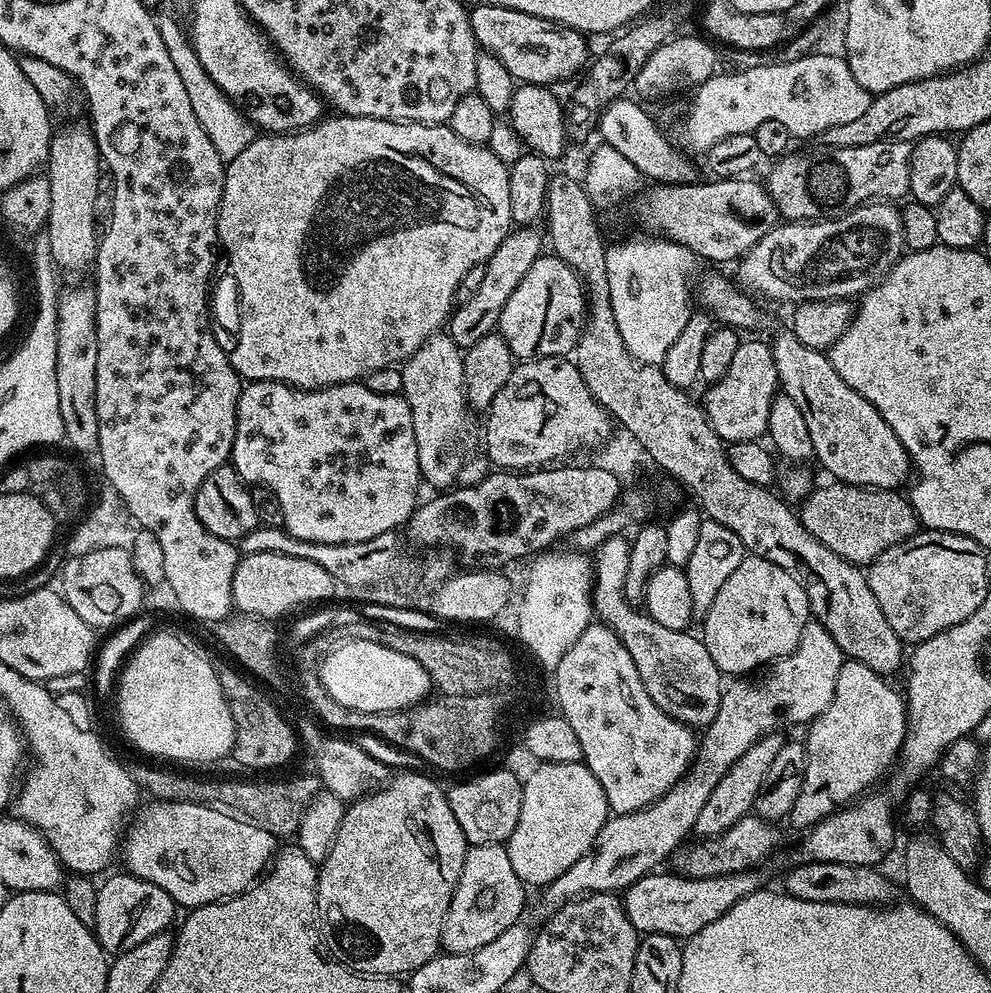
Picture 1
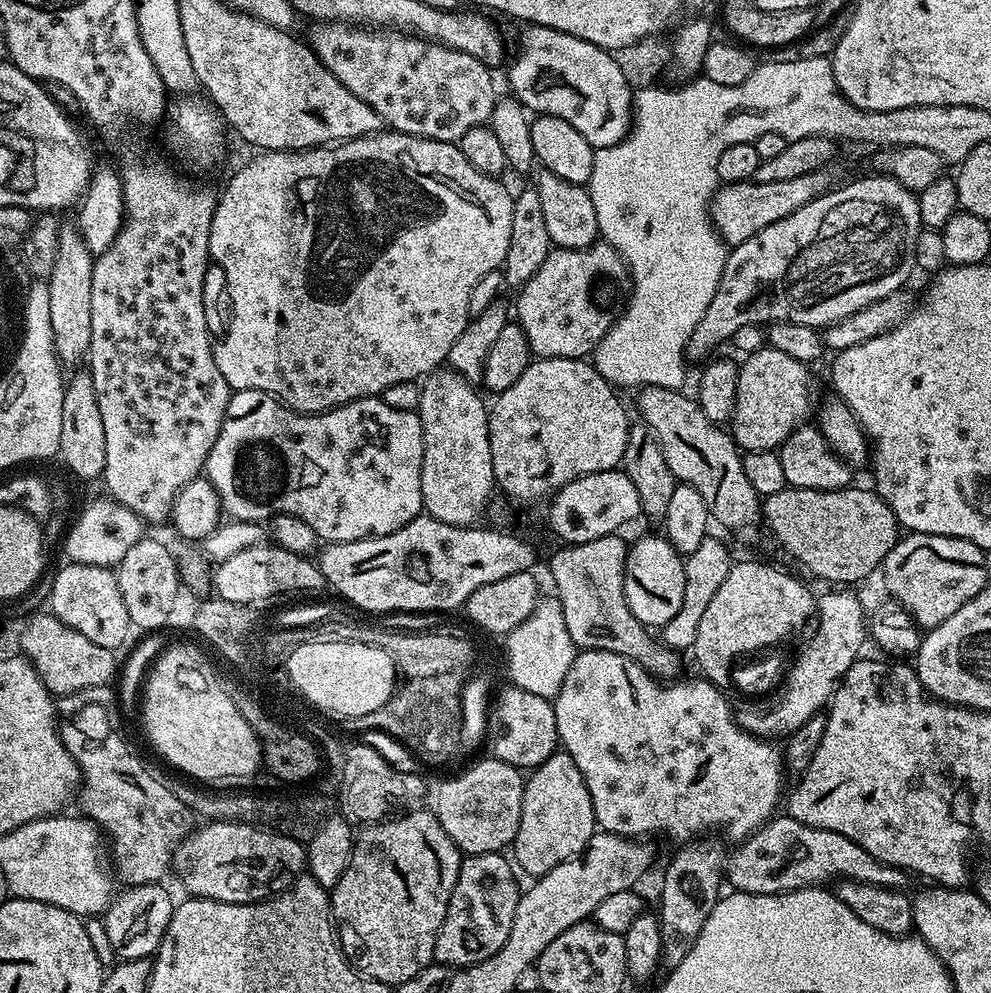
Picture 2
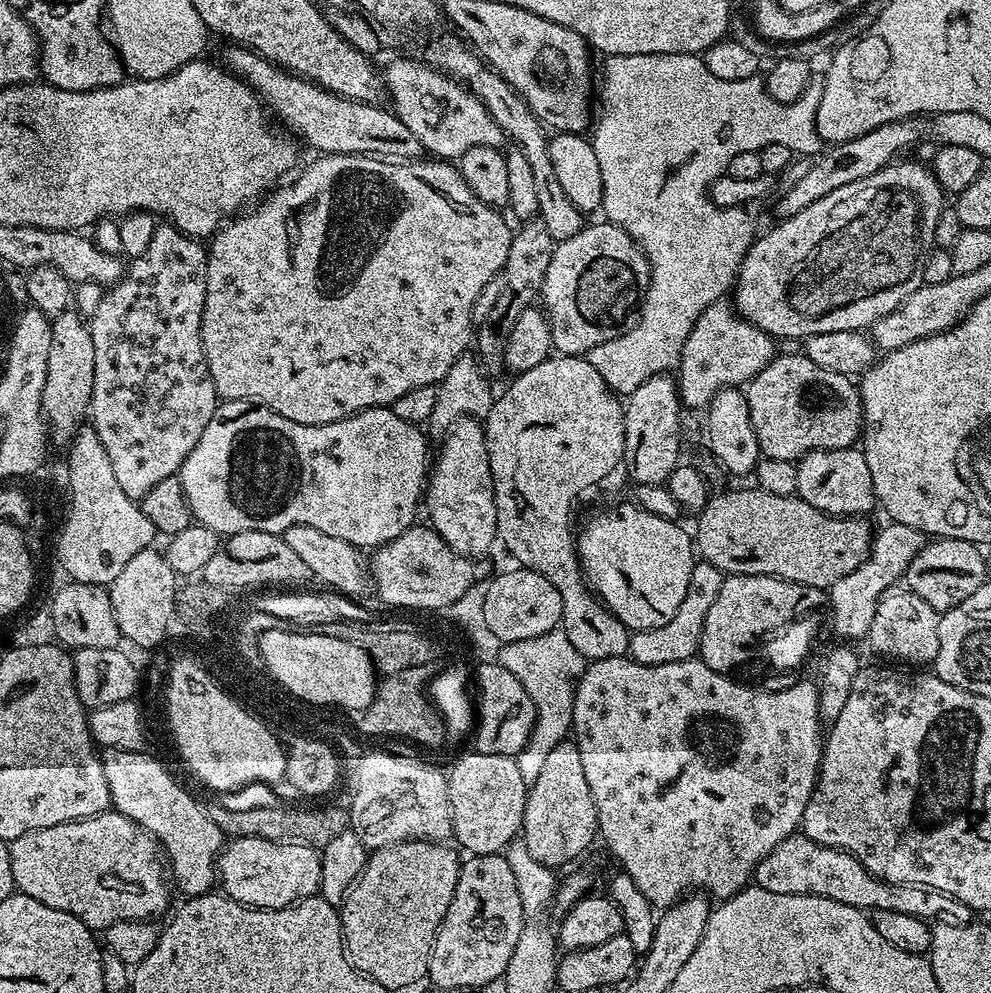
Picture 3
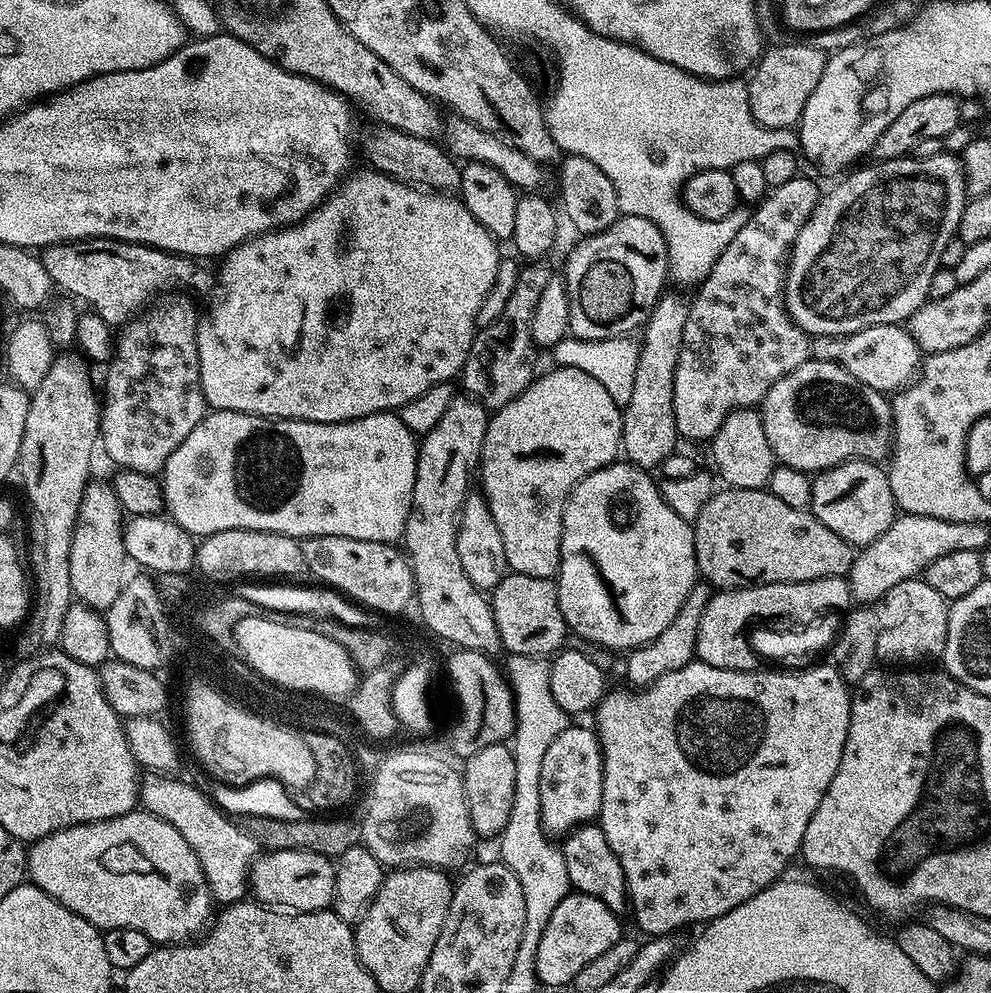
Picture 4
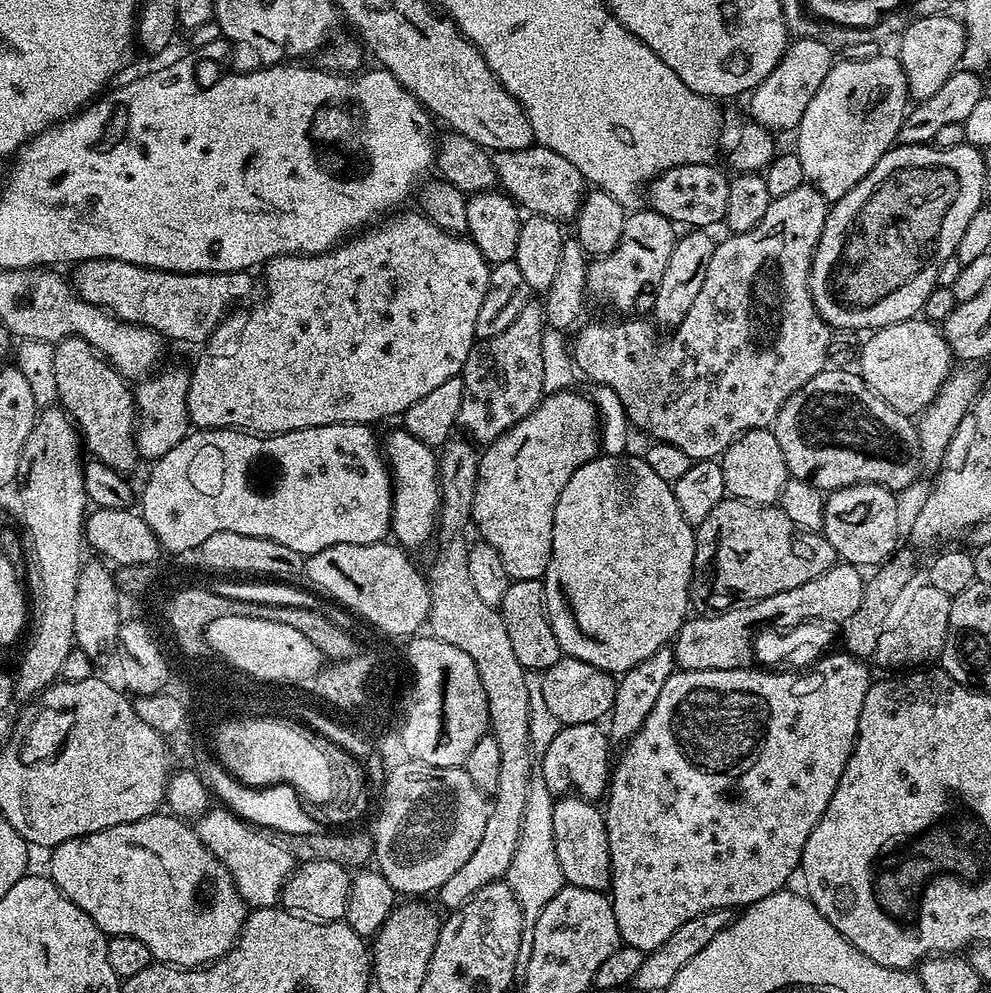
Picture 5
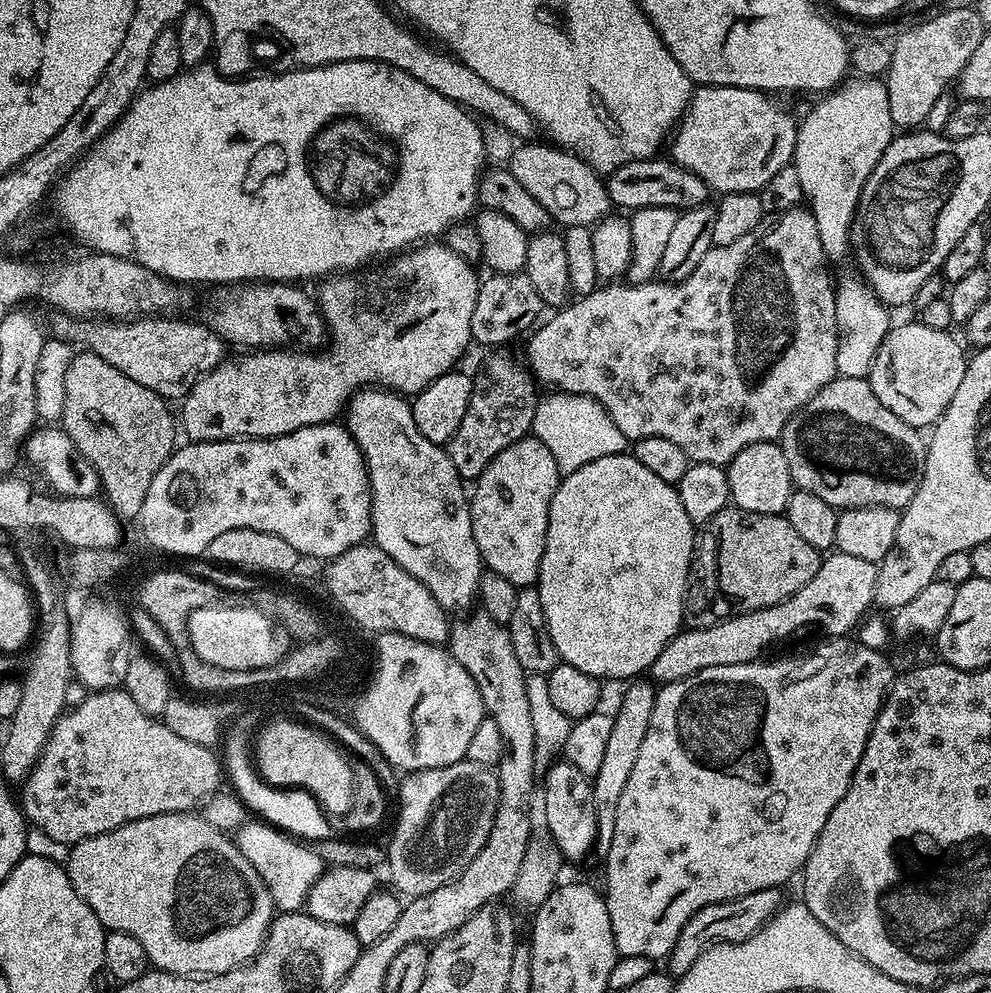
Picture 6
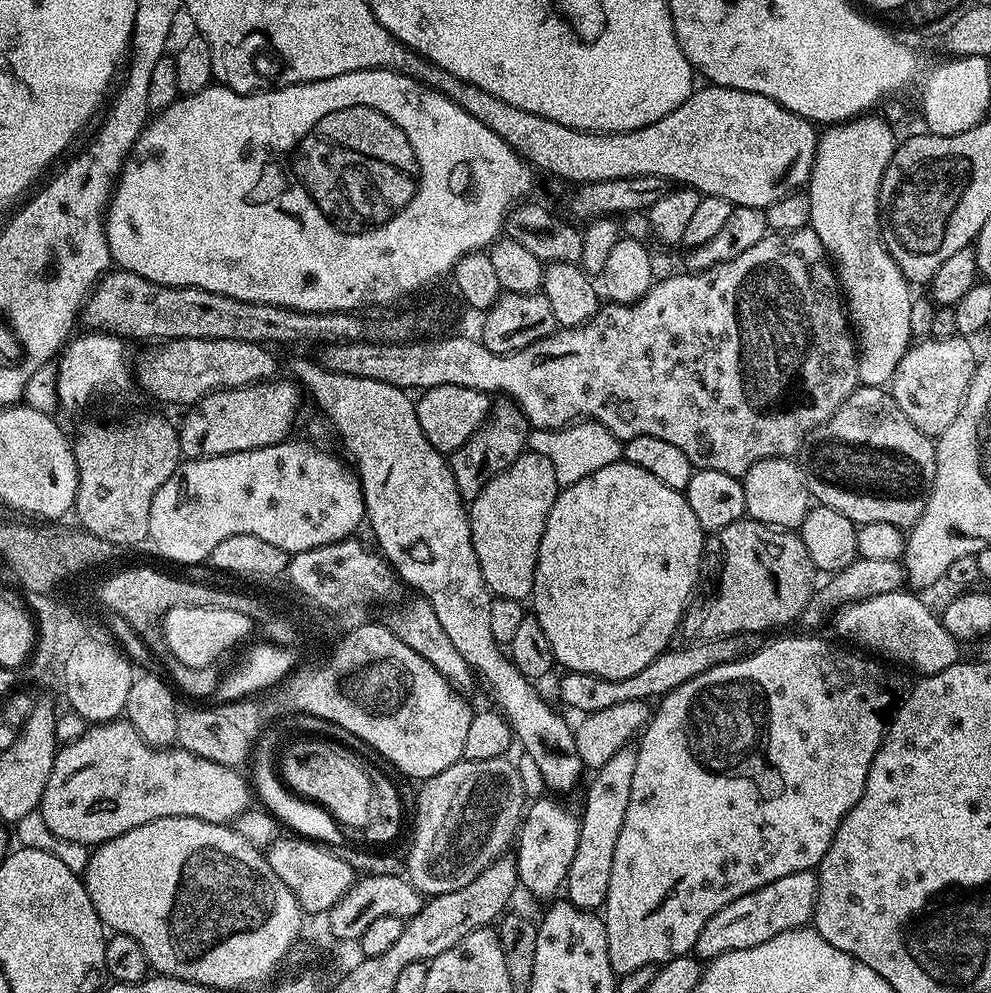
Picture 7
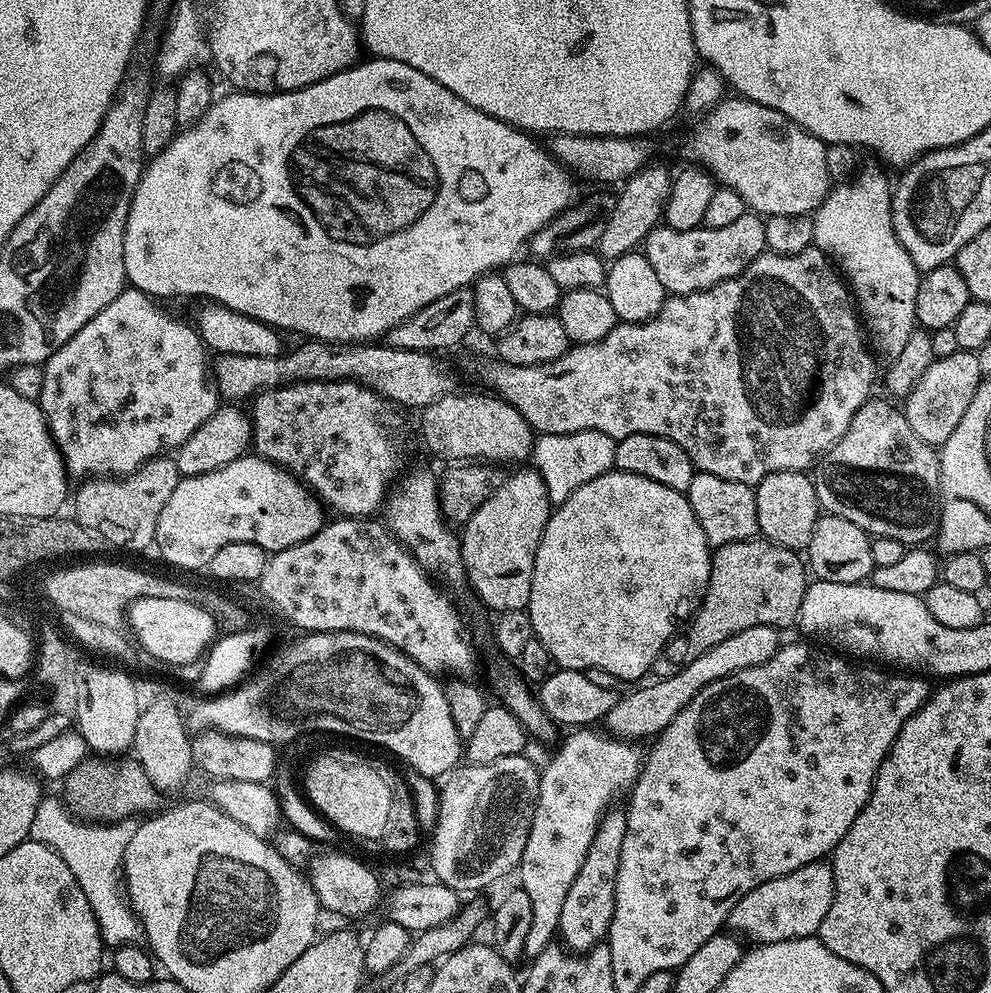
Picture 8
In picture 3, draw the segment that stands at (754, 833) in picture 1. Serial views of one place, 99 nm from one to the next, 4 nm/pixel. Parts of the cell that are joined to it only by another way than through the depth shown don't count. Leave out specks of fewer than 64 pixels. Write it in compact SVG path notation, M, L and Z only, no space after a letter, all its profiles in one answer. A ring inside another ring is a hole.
M803 834L787 836L762 862L758 862L754 880L759 887L770 890L770 894L794 894L795 896L817 896L842 902L846 906L859 908L865 914L878 910L895 910L898 914L912 914L914 918L938 924L966 926L973 923L974 913L960 900L955 900L934 886L921 884L891 884L879 880L856 856L841 848L822 846Z

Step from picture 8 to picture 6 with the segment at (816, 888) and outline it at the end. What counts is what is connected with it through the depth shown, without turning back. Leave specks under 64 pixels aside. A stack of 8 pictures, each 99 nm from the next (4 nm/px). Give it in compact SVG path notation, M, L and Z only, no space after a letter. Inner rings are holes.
M780 888L754 890L754 894L746 894L737 900L718 902L698 910L689 918L686 926L682 926L678 942L672 948L672 955L667 957L667 971L673 977L682 977L686 974L686 970L690 970L690 966L694 966L694 962L698 962L698 958L707 948L712 948L716 944L746 942L746 938L758 934L758 930L762 930L762 926L770 923L780 911L782 907L780 894L782 894Z

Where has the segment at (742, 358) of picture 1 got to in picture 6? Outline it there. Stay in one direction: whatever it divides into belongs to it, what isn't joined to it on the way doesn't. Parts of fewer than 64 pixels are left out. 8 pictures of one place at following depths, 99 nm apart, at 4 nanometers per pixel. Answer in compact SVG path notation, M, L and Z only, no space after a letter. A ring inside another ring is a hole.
M837 375L836 379L823 392L816 395L812 401L804 405L788 421L787 427L784 428L782 447L786 454L786 462L790 462L792 483L799 491L814 494L818 498L822 498L822 502L830 502L830 506L837 510L845 508L895 508L903 510L912 501L914 494L918 494L918 486L922 482L924 471L926 470L928 445L925 437L920 436L923 436L921 429L912 428L906 422L902 422L902 418L898 418L898 414L886 410L886 406L882 406L882 402L878 402L878 394L874 394L872 385L867 379L859 380L858 378L846 378L845 376Z

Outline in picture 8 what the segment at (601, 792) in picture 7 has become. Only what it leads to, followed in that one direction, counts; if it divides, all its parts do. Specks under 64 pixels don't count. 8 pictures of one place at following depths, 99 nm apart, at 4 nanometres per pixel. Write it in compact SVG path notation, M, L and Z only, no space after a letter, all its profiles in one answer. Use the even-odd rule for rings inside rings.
M613 806L600 818L600 825L594 834L594 842L590 842L590 850L586 850L586 862L578 870L574 882L570 882L570 890L566 890L566 902L562 902L562 914L558 929L559 939L563 947L573 954L583 954L595 948L607 937L608 927L614 918L614 890L618 882L618 862L622 858L622 842L626 839L627 811L623 807Z

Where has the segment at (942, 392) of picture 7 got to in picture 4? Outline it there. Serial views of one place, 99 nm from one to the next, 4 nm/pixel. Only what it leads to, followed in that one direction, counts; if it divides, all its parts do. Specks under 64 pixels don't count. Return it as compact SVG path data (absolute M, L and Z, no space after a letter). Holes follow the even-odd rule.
M879 324L863 328L852 335L843 337L844 349L838 355L839 363L854 374L864 387L876 392L895 394L908 387L916 379L922 367L922 353L914 342L907 327L899 324Z

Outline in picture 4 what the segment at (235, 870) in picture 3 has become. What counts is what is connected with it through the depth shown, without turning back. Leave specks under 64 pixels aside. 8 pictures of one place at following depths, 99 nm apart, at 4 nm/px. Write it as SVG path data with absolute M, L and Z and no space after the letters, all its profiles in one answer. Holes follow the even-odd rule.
M268 850L257 855L250 873L250 892L259 903L285 912L314 912L332 903L336 865L329 857L306 850Z

